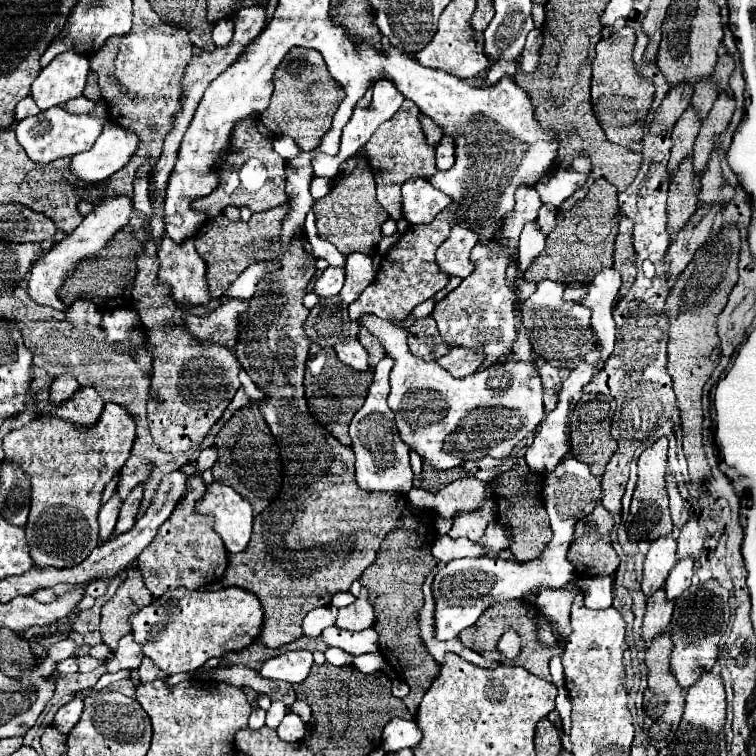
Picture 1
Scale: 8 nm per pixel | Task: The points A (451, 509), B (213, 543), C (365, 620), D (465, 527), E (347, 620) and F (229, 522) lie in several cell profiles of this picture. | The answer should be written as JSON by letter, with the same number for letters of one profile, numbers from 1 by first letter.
{"A":1,"B":2,"C":3,"D":4,"E":3,"F":5}

